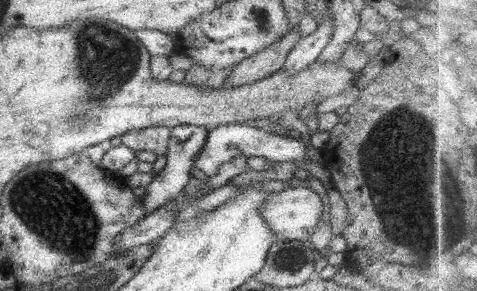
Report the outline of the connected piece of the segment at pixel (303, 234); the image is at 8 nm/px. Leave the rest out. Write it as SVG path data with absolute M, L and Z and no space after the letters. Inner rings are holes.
M288 187L280 192L270 192L258 208L263 220L275 232L277 239L308 241L315 231L323 212L323 200L310 187Z

